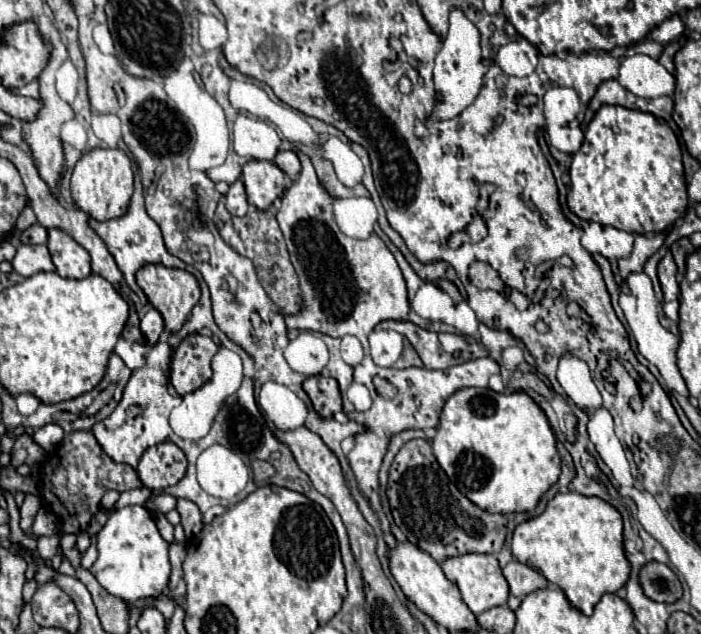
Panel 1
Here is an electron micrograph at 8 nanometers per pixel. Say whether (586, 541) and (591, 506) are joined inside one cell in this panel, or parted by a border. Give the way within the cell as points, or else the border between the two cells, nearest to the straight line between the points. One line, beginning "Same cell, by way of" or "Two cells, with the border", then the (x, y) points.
Same cell, by way of (589, 524)

